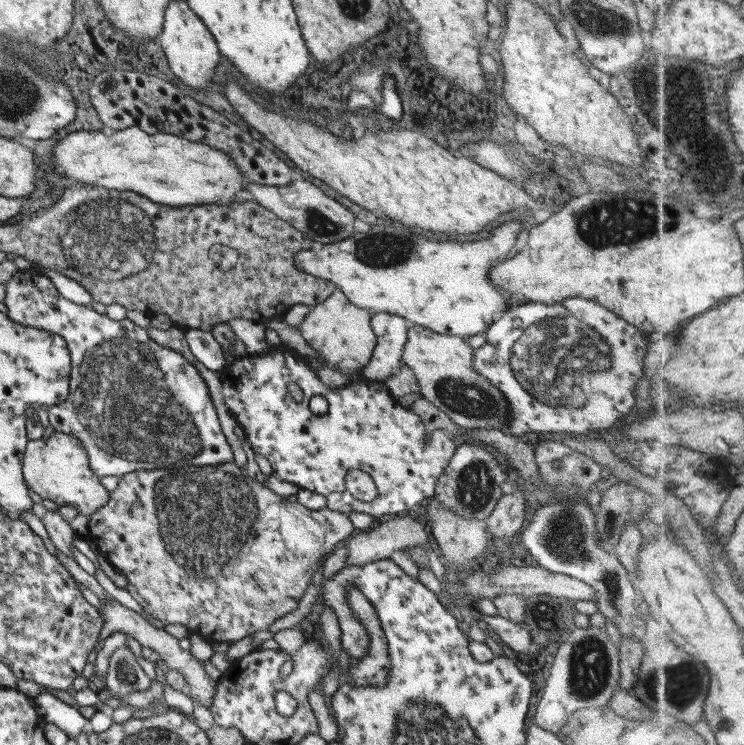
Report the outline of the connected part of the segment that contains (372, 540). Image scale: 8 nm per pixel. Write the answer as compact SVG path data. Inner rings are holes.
M400 514L398 516L386 517L382 523L377 523L375 526L349 538L346 541L348 548L348 560L346 565L356 565L362 567L368 563L389 559L390 555L397 550L410 550L410 547L428 546L432 537L427 526L424 526L412 517Z

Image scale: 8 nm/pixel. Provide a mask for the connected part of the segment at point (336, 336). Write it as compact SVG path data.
M336 289L322 304L311 307L306 318L294 327L318 351L324 364L347 376L348 383L352 383L362 380L361 372L374 356L377 339L370 324L371 314L370 310L354 306L341 290Z

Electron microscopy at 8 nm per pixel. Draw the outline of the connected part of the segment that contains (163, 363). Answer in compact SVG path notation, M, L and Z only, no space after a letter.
M33 270L16 271L10 277L10 280L5 282L5 287L6 296L3 299L3 302L8 307L7 316L10 318L10 321L20 325L30 326L32 328L54 332L59 334L66 341L69 355L71 356L69 395L64 402L50 406L47 413L43 416L43 419L45 422L51 424L55 431L64 434L71 434L74 438L79 440L79 443L84 447L84 450L88 455L90 468L98 478L101 479L103 476L120 477L129 472L139 470L156 470L187 466L212 466L229 463L234 460L232 449L230 449L230 445L228 445L226 437L224 436L224 433L222 433L222 427L220 427L220 421L218 421L218 415L216 415L216 408L212 403L212 398L208 391L208 385L206 385L196 367L187 361L184 356L182 356L182 353L178 353L168 347L156 343L150 338L150 336L148 336L146 330L136 325L128 317L120 321L112 320L104 314L99 314L90 305L76 304L75 302L64 298L64 295L61 292L58 292L55 284L46 275L41 275Z

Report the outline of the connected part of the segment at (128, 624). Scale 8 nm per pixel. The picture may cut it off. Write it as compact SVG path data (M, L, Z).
M111 596L106 597L104 601L100 599L101 608L103 610L106 623L103 624L102 630L100 630L100 636L96 644L104 641L112 633L120 632L128 636L132 636L138 640L141 646L146 646L155 650L161 658L161 662L166 670L180 671L184 677L186 677L186 692L193 702L200 704L200 706L206 706L210 709L217 693L217 681L211 680L204 670L204 661L196 659L190 650L183 650L179 644L180 640L174 638L171 634L168 634L164 629L154 627L148 620L144 619L138 612L134 610L128 610L126 606L122 606L119 602L114 600Z

